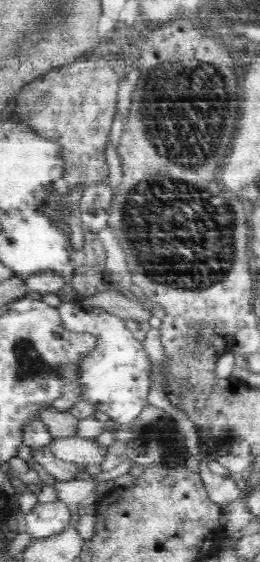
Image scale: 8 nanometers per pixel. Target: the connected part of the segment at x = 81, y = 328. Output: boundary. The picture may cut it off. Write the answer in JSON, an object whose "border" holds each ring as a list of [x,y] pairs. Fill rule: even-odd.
{"border":[[[68,301],[60,303],[62,320],[70,324],[70,328],[78,328],[78,333],[92,333],[98,337],[94,356],[86,360],[86,372],[82,372],[82,380],[86,380],[86,403],[94,406],[94,410],[108,414],[108,418],[116,421],[118,425],[133,422],[144,406],[149,406],[148,395],[150,390],[150,377],[152,362],[142,347],[140,335],[127,330],[122,319],[105,312],[103,308]]]}

